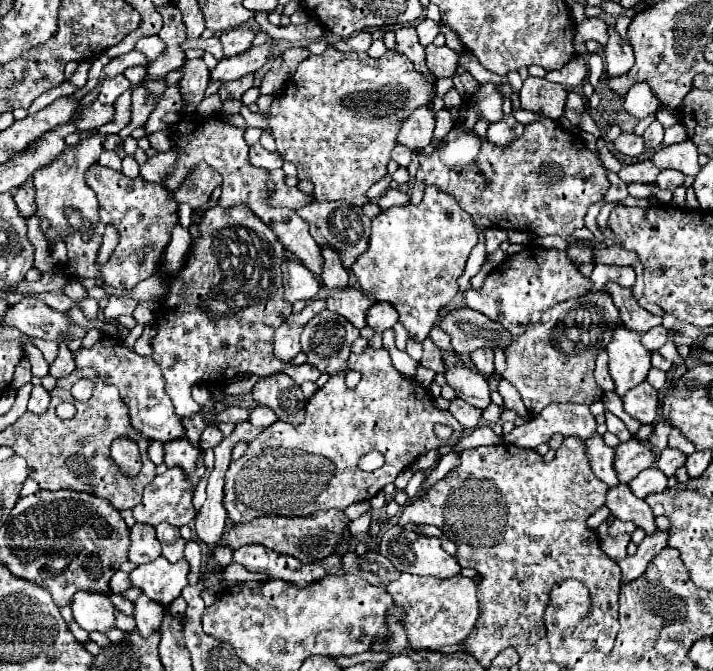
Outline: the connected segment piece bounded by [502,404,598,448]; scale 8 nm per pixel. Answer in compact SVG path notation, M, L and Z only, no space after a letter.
M552 404L536 414L530 422L516 426L510 434L504 434L504 442L536 448L542 442L548 442L552 434L560 432L564 436L576 436L588 440L596 434L596 420L588 406L584 404Z

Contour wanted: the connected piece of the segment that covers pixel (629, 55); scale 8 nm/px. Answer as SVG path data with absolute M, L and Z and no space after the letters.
M608 28L608 32L610 32L610 40L608 40L606 50L604 50L604 56L606 56L606 74L610 78L624 76L624 74L628 74L628 70L634 64L632 46L626 44L618 36L618 32L614 28Z

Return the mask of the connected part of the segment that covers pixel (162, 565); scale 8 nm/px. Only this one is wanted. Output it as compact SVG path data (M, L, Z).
M158 556L156 560L132 570L130 580L132 586L140 588L148 598L166 606L180 596L182 588L188 584L188 574L190 564L186 558L168 562L164 556Z

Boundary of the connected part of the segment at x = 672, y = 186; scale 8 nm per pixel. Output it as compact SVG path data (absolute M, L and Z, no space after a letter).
M662 170L656 180L656 186L662 190L676 190L682 184L684 184L684 174L678 170Z

